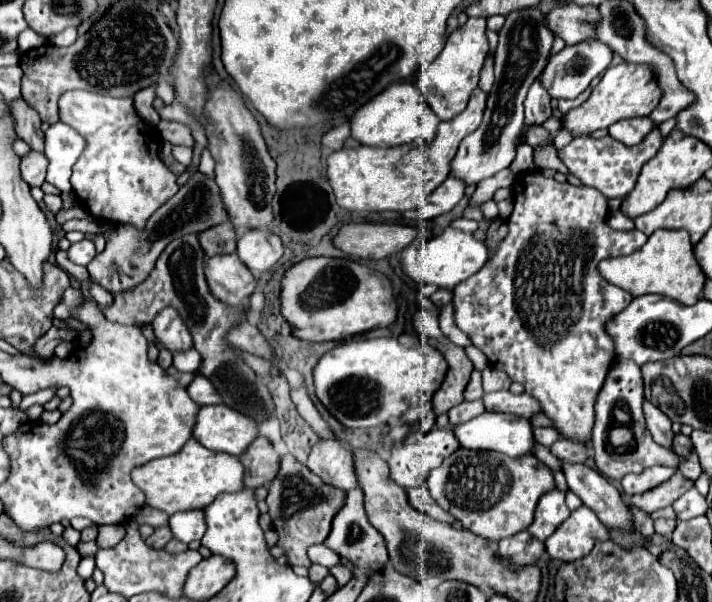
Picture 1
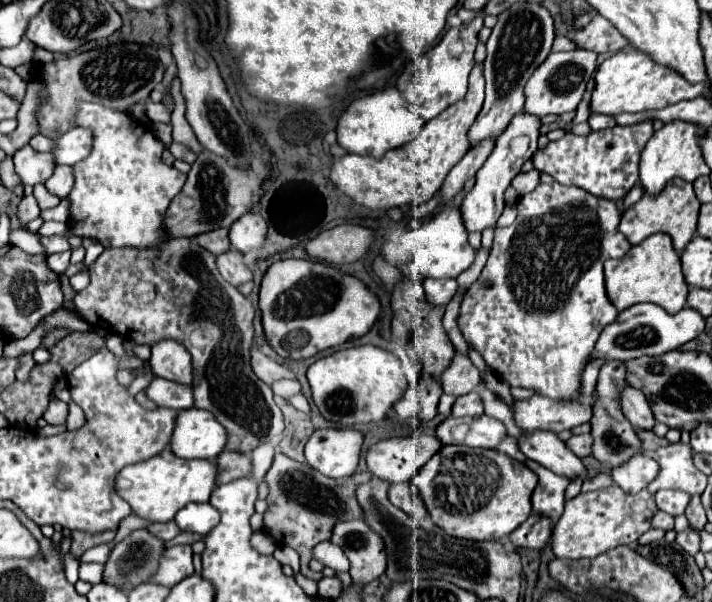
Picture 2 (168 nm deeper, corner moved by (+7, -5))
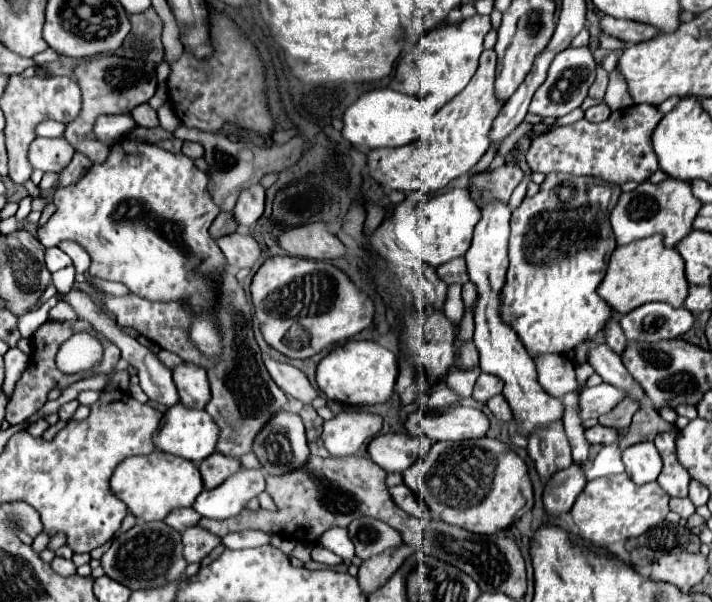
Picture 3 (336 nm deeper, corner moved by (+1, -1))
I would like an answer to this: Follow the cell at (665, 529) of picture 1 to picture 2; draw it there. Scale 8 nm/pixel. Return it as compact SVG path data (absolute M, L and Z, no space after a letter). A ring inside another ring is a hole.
M657 511L657 515L653 517L653 527L661 527L661 529L673 529L673 523L675 523L675 517L669 515L669 513L663 513L663 511Z

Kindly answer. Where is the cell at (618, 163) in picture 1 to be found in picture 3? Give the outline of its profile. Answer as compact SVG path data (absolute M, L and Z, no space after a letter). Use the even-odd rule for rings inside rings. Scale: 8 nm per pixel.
M631 105L613 111L611 119L603 123L587 123L581 119L567 127L553 127L549 133L537 135L527 151L527 163L533 171L541 173L567 173L591 175L609 185L623 185L627 181L643 183L659 169L655 153L651 151L651 131L661 121L661 111L651 105Z

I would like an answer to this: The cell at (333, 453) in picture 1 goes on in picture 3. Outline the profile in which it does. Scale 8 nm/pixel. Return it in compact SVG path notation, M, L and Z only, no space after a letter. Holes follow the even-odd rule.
M343 411L323 423L323 445L331 457L357 455L361 445L381 431L383 419L365 411Z

